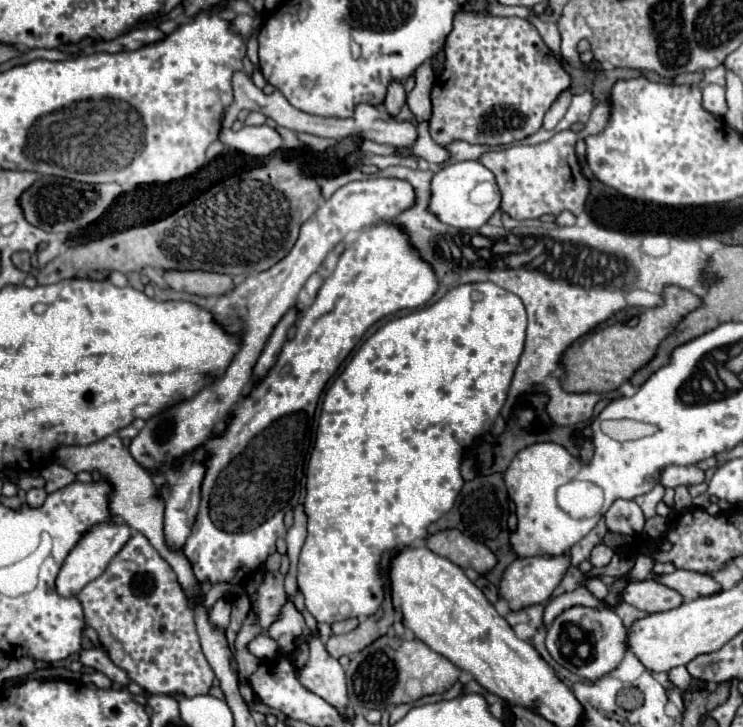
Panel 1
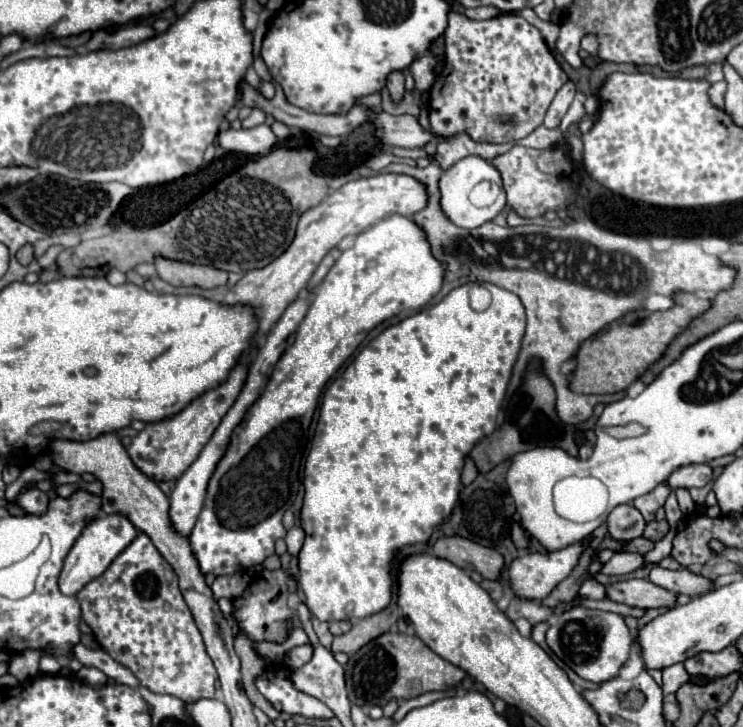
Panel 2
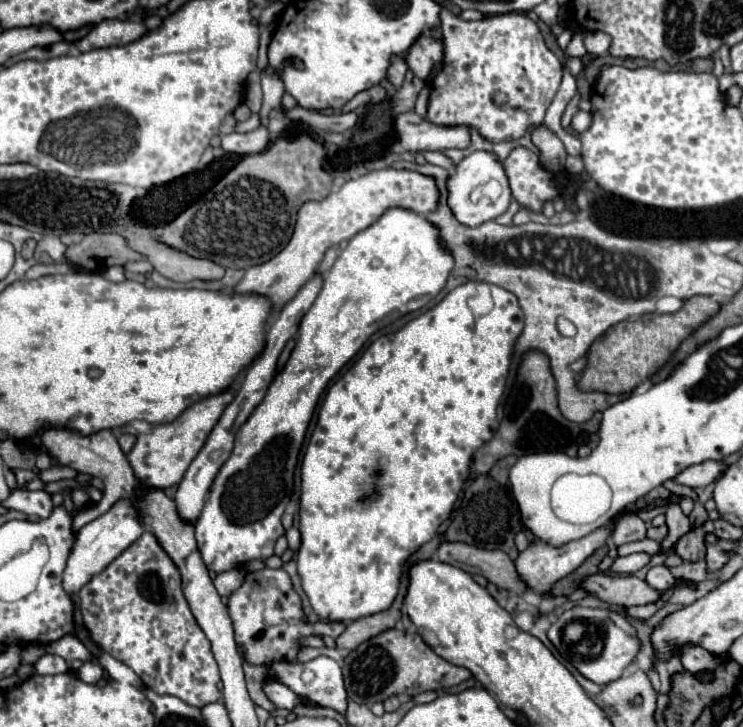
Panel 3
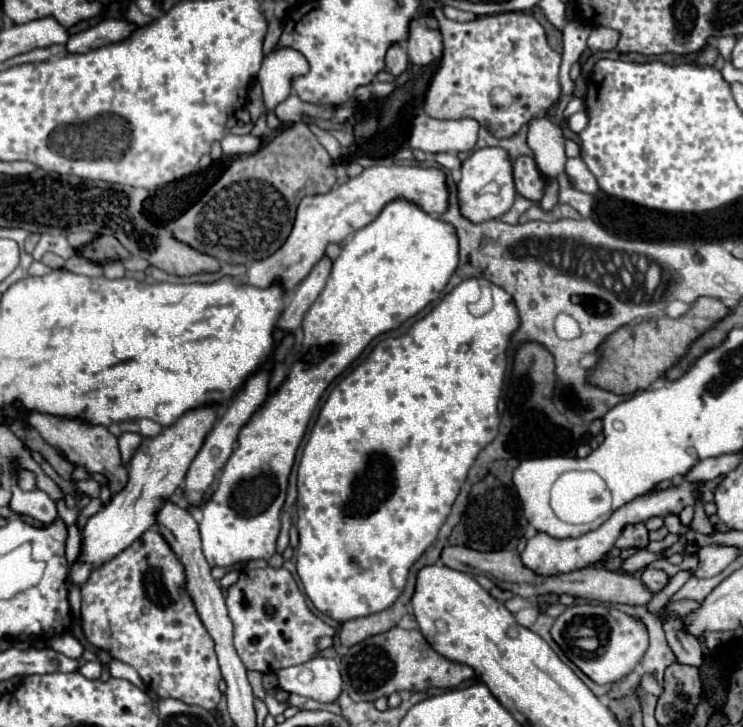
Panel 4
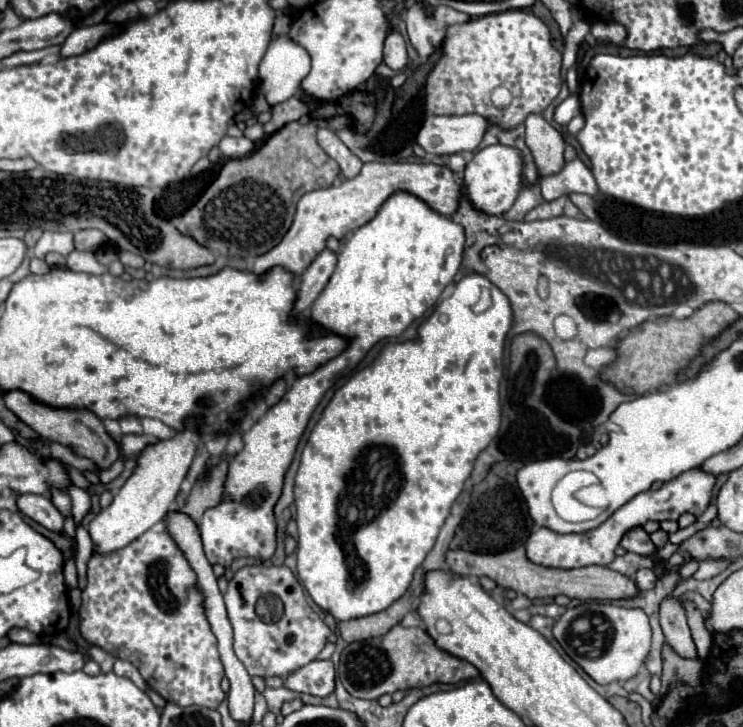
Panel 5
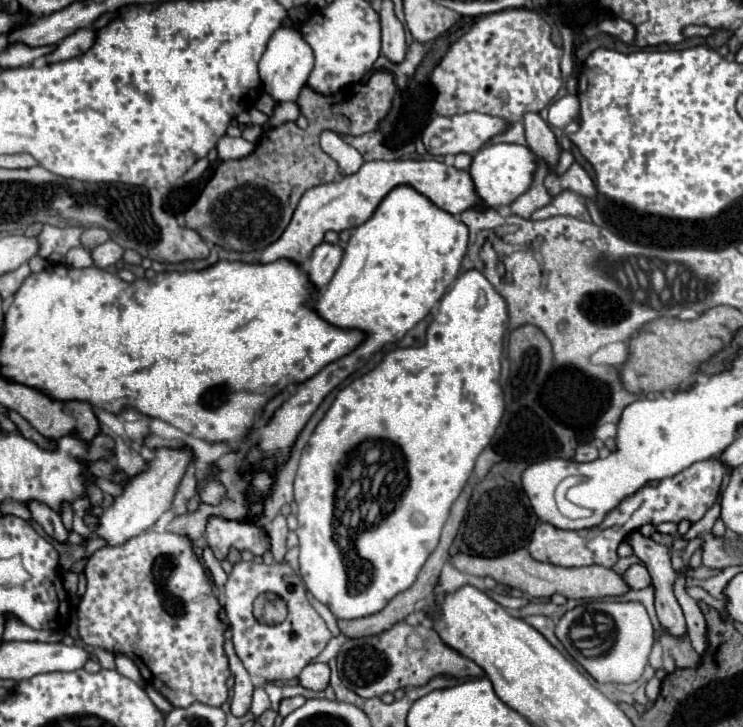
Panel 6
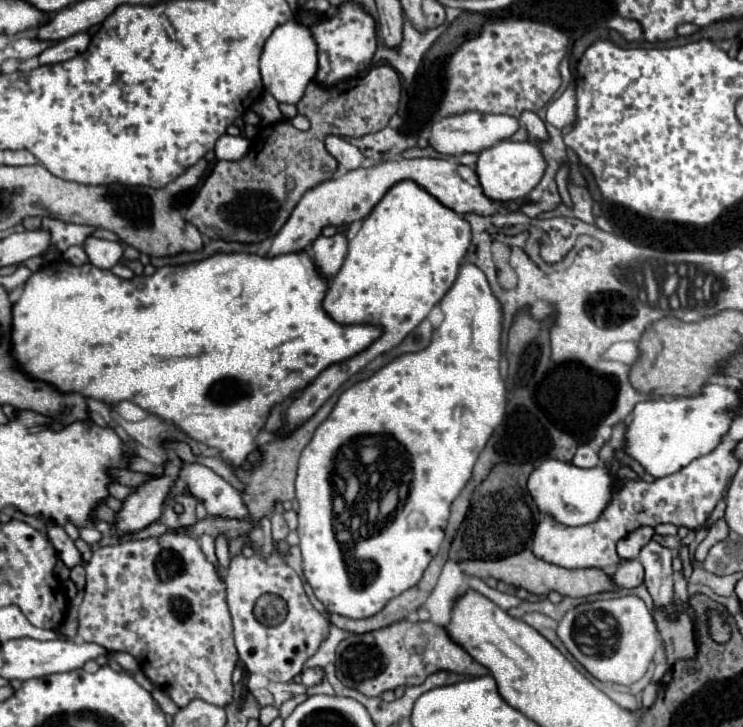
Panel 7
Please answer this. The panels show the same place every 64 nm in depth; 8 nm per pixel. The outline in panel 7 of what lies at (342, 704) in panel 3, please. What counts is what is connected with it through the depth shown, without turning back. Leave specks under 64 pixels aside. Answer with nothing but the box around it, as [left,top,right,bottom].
[302,668,324,686]

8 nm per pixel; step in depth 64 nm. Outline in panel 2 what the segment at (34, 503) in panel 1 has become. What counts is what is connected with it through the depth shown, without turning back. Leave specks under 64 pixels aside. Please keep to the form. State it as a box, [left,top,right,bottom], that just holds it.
[14,488,50,514]

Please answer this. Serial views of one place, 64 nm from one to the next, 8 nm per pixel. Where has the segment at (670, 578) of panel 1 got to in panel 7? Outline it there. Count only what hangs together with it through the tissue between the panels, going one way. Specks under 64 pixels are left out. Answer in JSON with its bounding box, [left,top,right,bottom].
[610,560,644,588]

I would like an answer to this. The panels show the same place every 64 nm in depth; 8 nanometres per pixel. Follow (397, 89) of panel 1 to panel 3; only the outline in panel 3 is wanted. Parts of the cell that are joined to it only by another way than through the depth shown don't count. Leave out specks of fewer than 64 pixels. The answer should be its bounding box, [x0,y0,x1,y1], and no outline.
[388,56,408,88]

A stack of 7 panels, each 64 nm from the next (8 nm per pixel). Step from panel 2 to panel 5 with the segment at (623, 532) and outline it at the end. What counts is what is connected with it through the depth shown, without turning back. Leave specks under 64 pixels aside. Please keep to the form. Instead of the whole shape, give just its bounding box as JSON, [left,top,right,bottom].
[620,528,658,558]

